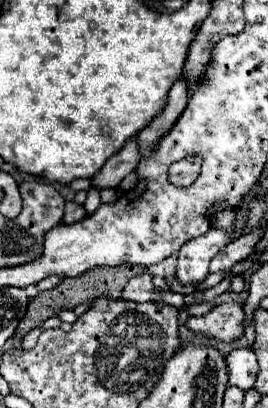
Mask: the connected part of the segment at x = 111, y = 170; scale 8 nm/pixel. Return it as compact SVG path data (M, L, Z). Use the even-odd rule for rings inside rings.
M131 139L125 143L125 147L119 153L109 157L105 167L97 171L97 175L93 175L91 187L97 187L99 191L115 189L127 173L137 169L137 161L139 161L139 147L137 147L137 141Z

